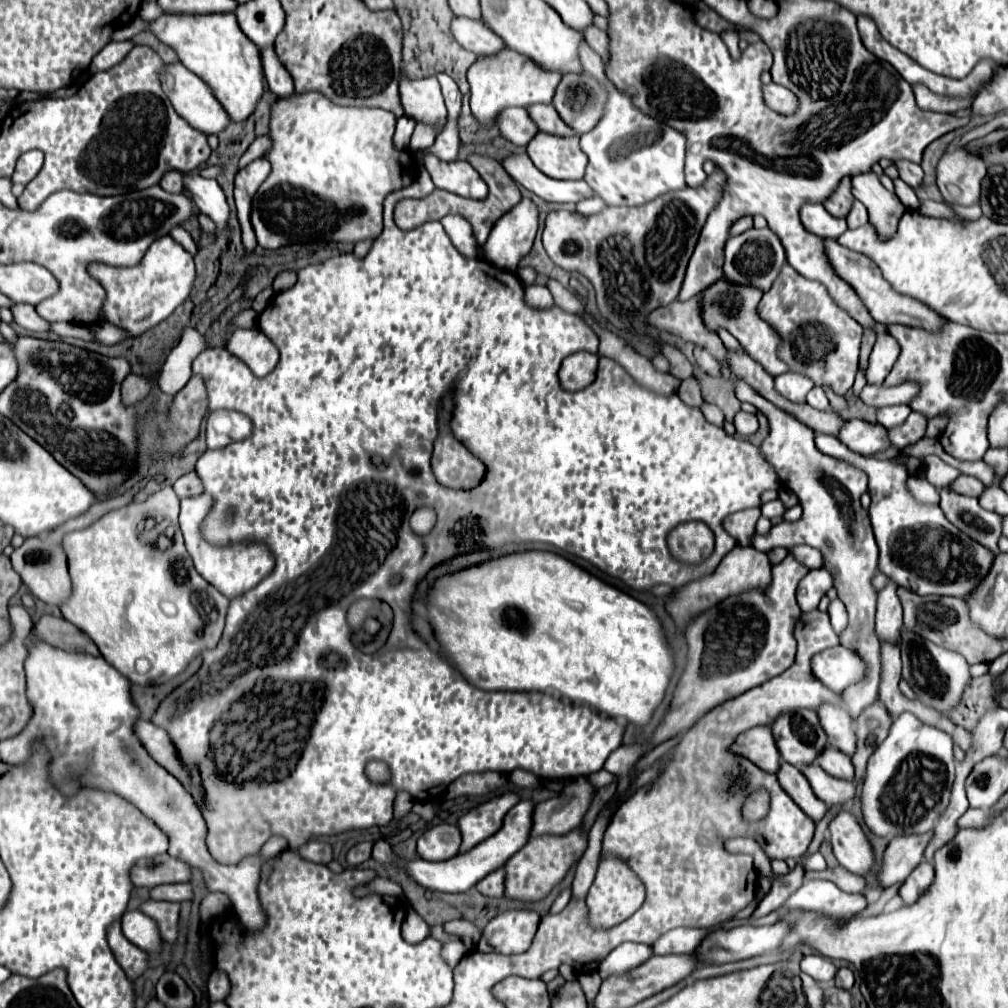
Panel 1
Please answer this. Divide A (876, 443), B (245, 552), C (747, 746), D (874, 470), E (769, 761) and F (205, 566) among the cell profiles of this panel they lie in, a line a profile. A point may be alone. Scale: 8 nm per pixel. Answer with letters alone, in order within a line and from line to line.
A
B F
C E
D

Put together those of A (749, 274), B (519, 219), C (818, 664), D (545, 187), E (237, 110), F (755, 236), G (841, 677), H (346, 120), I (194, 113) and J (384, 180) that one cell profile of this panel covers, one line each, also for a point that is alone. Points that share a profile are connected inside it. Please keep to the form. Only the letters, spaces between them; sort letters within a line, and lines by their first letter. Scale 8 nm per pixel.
A F
B
C G
D
E
H J
I

